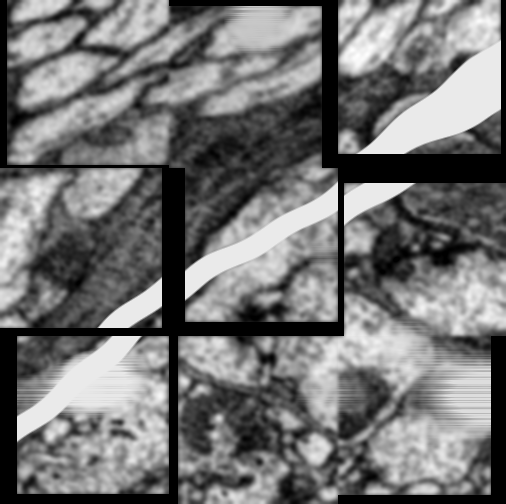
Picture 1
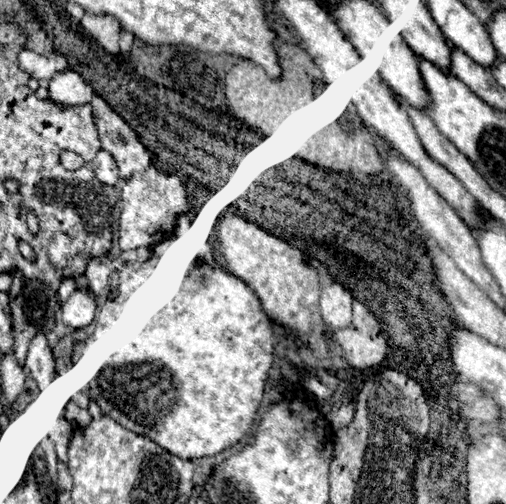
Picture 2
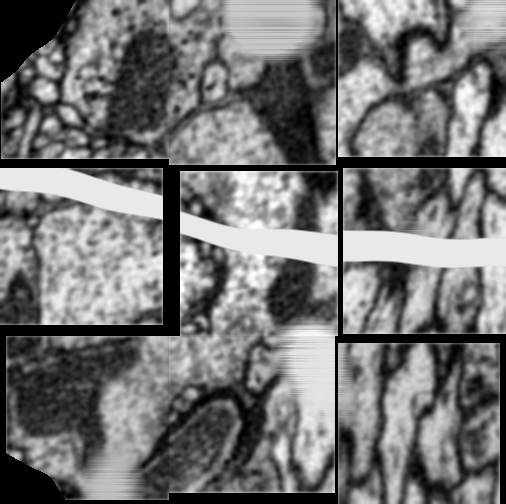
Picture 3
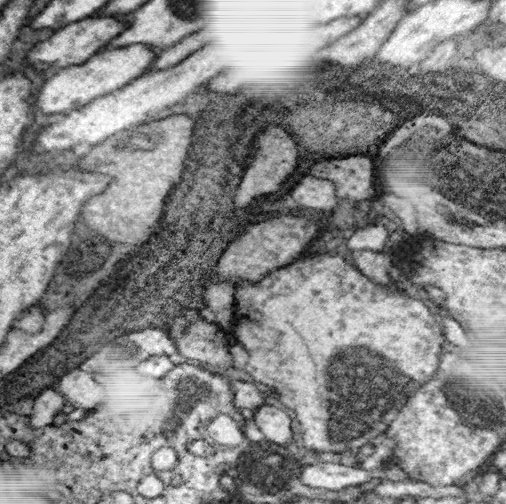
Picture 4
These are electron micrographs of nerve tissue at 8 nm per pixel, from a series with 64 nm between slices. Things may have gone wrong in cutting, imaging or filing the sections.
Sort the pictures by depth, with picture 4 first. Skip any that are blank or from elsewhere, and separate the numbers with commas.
4, 2, 1, 3

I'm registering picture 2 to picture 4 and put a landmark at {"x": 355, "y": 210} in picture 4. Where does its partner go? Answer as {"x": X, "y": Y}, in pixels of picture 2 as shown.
{"x": 329, "y": 357}

